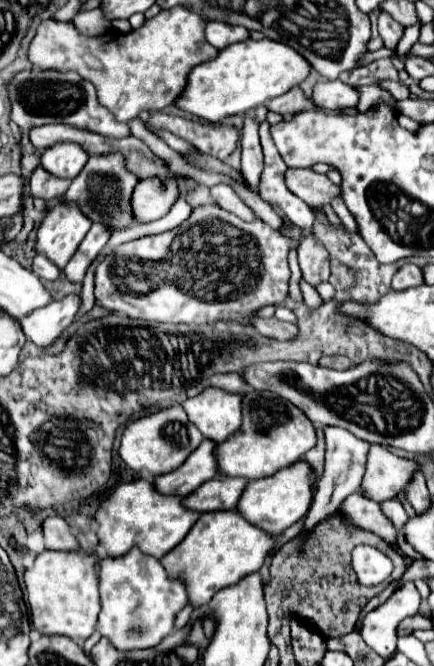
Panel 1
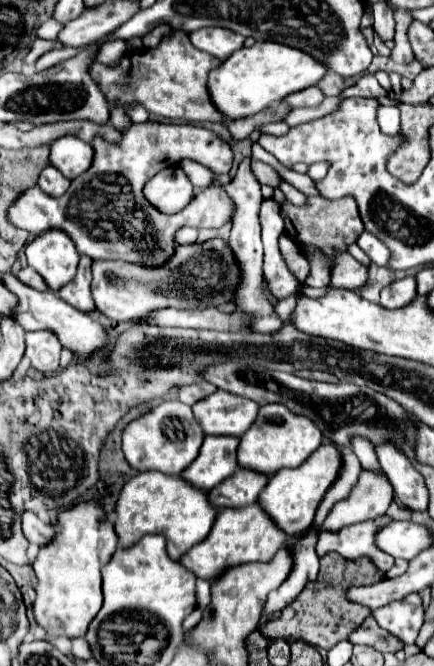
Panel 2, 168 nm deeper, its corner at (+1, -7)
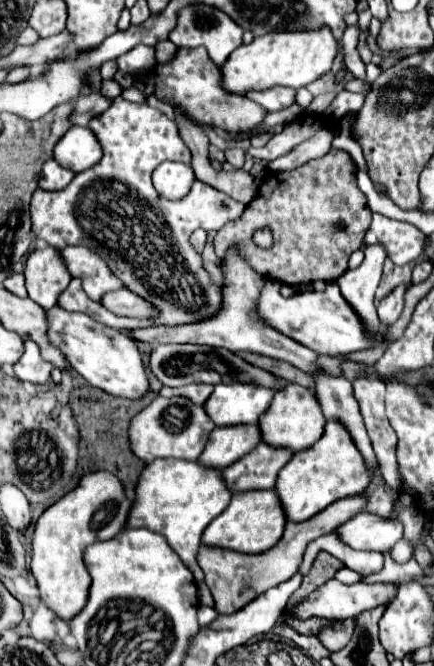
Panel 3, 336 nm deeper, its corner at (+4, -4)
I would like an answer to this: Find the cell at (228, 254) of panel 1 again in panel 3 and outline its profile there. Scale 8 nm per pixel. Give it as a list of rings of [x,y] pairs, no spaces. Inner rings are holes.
[[[65,247],[59,251],[61,259],[71,273],[71,277],[81,279],[83,291],[93,299],[99,301],[101,295],[107,291],[123,289],[125,285],[109,271],[107,263],[87,247]]]

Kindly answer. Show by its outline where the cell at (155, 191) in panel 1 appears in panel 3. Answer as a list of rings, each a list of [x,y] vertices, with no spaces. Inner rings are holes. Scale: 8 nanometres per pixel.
[[[167,161],[153,171],[153,185],[165,199],[183,199],[195,181],[191,165]]]

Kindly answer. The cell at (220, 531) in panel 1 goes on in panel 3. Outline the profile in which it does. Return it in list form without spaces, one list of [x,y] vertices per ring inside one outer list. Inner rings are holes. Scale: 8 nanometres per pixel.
[[[241,491],[235,493],[229,507],[203,531],[201,541],[213,547],[225,547],[239,553],[263,553],[271,549],[283,535],[287,517],[277,491]]]

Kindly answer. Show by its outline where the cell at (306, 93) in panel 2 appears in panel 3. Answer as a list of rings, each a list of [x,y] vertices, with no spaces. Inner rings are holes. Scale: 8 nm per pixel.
[[[269,87],[267,91],[247,91],[247,99],[261,105],[265,111],[279,111],[295,103],[295,89],[291,87]]]

